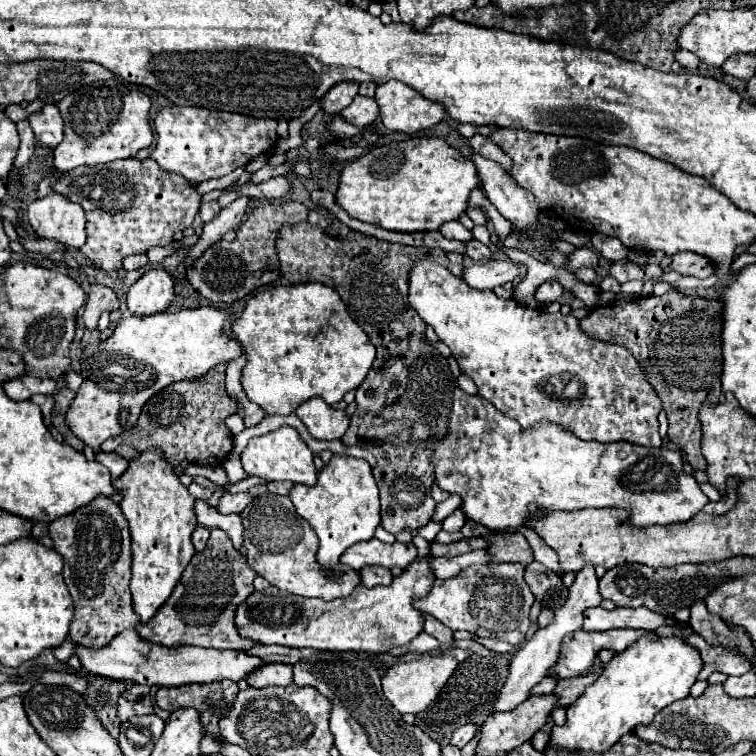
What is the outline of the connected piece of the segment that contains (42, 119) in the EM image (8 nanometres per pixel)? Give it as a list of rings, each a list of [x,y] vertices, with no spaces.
[[[46,104],[42,110],[30,114],[28,122],[34,130],[38,146],[56,148],[56,144],[60,144],[64,124],[62,124],[62,116],[56,104]]]

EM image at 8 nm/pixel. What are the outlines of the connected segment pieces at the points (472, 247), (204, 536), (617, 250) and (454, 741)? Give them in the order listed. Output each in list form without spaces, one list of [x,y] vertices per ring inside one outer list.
[[[472,238],[472,240],[466,242],[466,256],[470,256],[472,260],[490,260],[492,252],[490,252],[490,248],[486,244]]]
[[[196,526],[194,534],[192,534],[192,544],[196,550],[204,550],[206,548],[206,540],[208,540],[208,534],[210,530],[204,528],[204,526]]]
[[[592,234],[592,244],[594,248],[608,260],[624,260],[628,254],[628,248],[616,240],[614,236],[604,236],[604,234]]]
[[[464,724],[464,726],[460,726],[460,728],[454,730],[454,734],[450,738],[450,744],[462,748],[462,746],[466,746],[470,742],[470,738],[474,736],[474,732],[476,732],[476,724]]]

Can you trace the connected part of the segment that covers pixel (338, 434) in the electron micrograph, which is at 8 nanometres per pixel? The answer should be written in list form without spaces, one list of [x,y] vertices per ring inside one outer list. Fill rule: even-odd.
[[[312,398],[300,404],[296,408],[296,416],[316,440],[342,438],[350,422],[350,416],[344,410],[334,410],[322,398]]]

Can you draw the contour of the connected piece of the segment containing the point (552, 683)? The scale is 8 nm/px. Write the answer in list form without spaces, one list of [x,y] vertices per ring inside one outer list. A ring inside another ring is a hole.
[[[546,676],[538,686],[534,686],[534,688],[532,688],[532,694],[550,694],[550,692],[556,688],[556,684],[558,684],[558,680],[556,680],[556,678]]]

